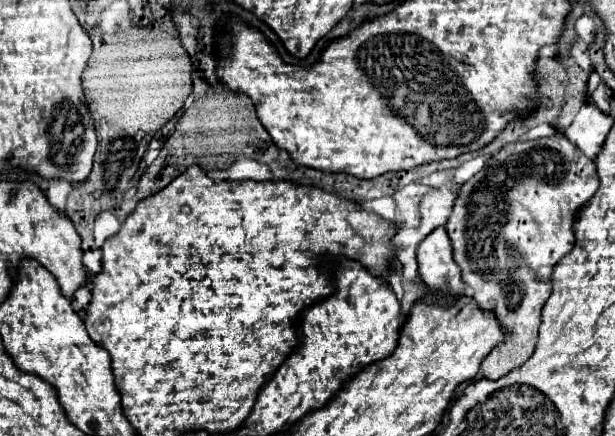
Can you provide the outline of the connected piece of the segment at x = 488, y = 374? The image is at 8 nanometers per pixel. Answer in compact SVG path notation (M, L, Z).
M544 137L506 145L488 159L480 173L462 185L454 211L446 223L454 247L454 261L462 269L462 281L474 289L472 297L478 305L488 311L496 309L500 323L510 331L510 337L496 345L482 361L482 377L500 379L532 357L538 339L540 311L552 291L552 267L572 251L572 223L576 219L576 211L596 193L598 183L592 159L584 157L584 153L580 153L580 149L576 149L566 137Z

